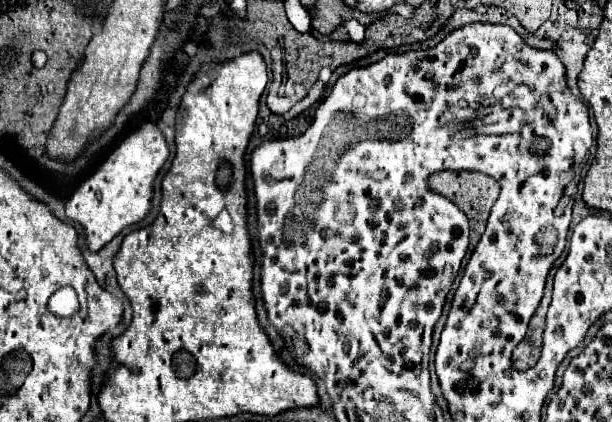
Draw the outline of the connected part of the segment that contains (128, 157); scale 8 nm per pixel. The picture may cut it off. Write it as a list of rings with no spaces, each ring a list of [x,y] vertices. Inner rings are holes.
[[[141,122],[141,126],[125,136],[103,164],[77,186],[65,202],[65,216],[83,228],[89,252],[99,252],[123,228],[141,222],[149,214],[155,176],[167,158],[169,146],[161,130],[153,122]]]

